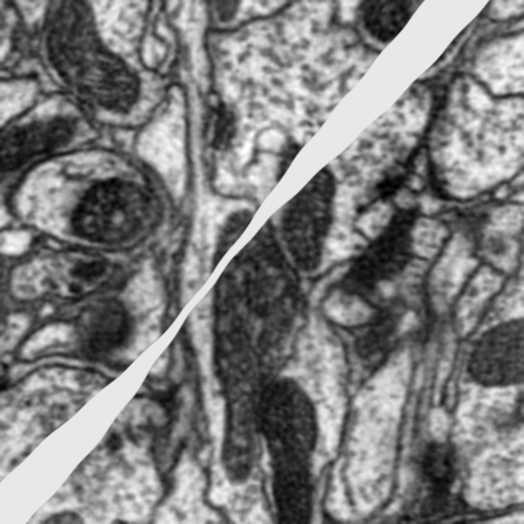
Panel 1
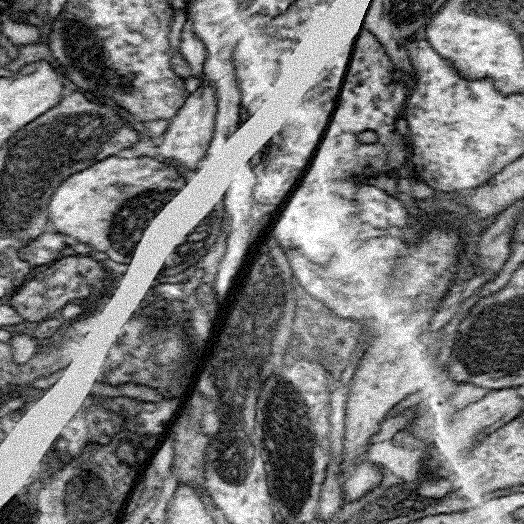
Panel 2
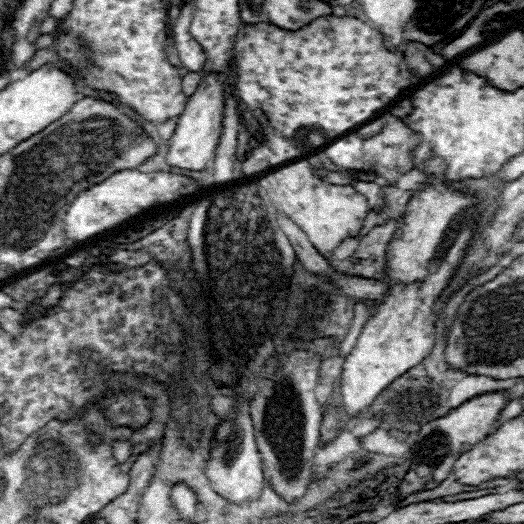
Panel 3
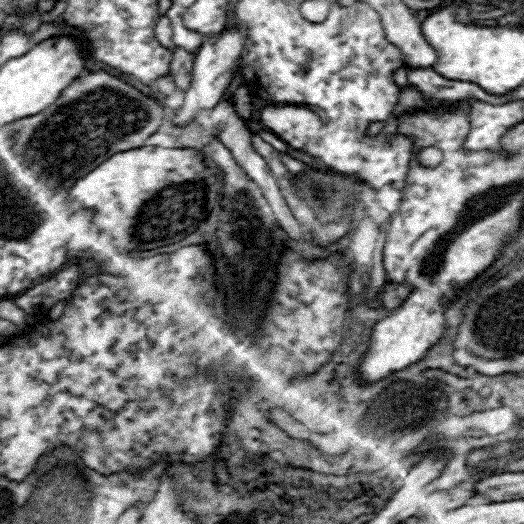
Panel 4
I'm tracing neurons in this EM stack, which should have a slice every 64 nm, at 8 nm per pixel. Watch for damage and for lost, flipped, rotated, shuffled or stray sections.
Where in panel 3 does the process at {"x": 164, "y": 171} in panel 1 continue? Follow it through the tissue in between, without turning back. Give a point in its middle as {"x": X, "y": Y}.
{"x": 199, "y": 130}

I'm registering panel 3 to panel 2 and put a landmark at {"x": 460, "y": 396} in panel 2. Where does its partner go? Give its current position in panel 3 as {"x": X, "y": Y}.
{"x": 458, "y": 388}

